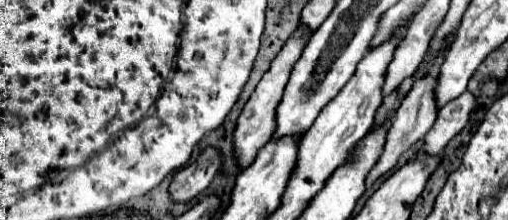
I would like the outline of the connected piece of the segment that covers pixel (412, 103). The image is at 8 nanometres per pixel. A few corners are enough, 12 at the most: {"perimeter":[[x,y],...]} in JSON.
{"perimeter":[[458,32],[406,94],[386,148],[366,178],[372,186],[418,142],[438,116],[436,74]]}

